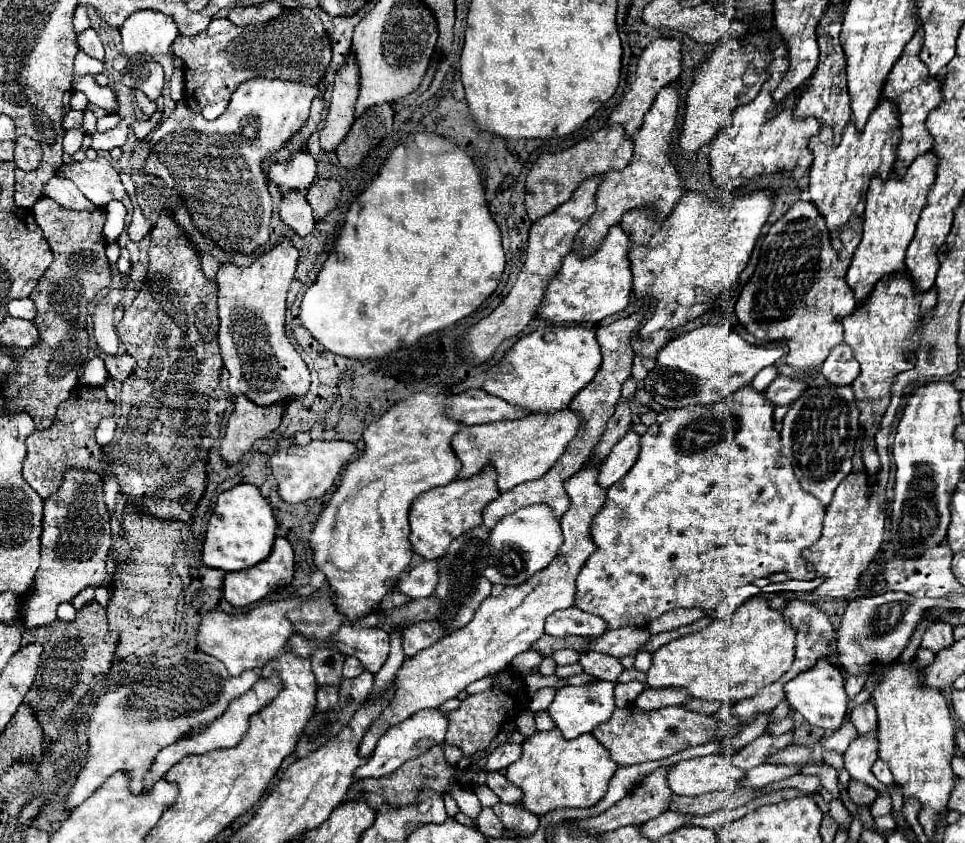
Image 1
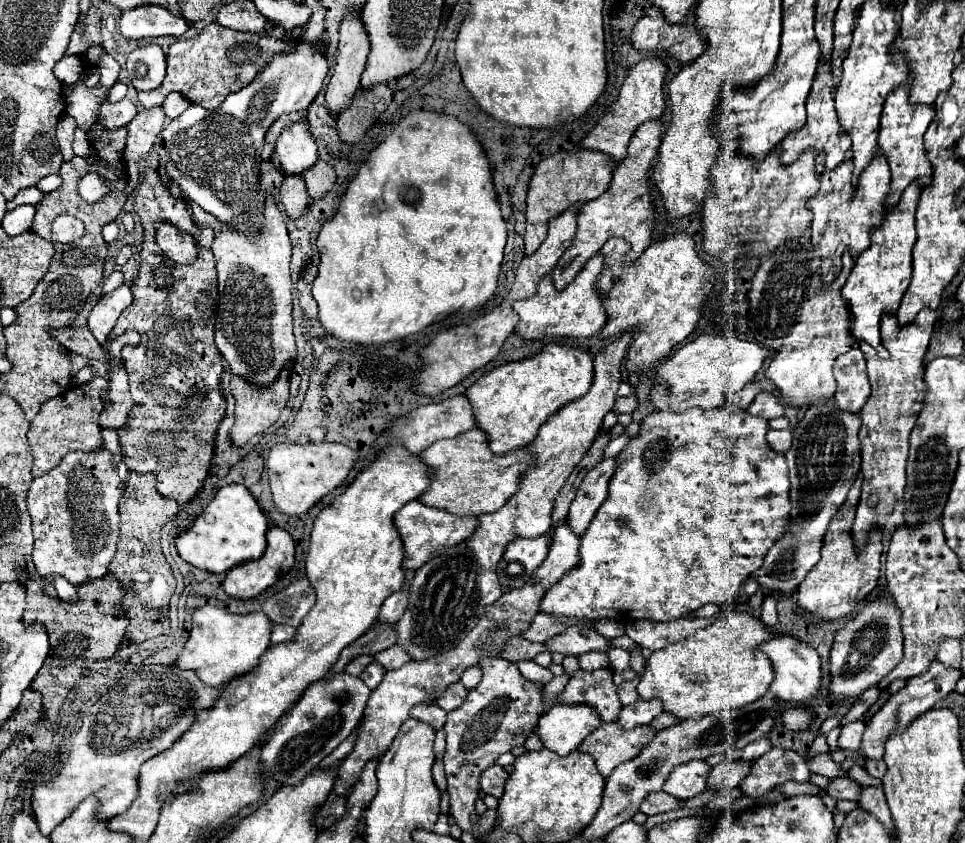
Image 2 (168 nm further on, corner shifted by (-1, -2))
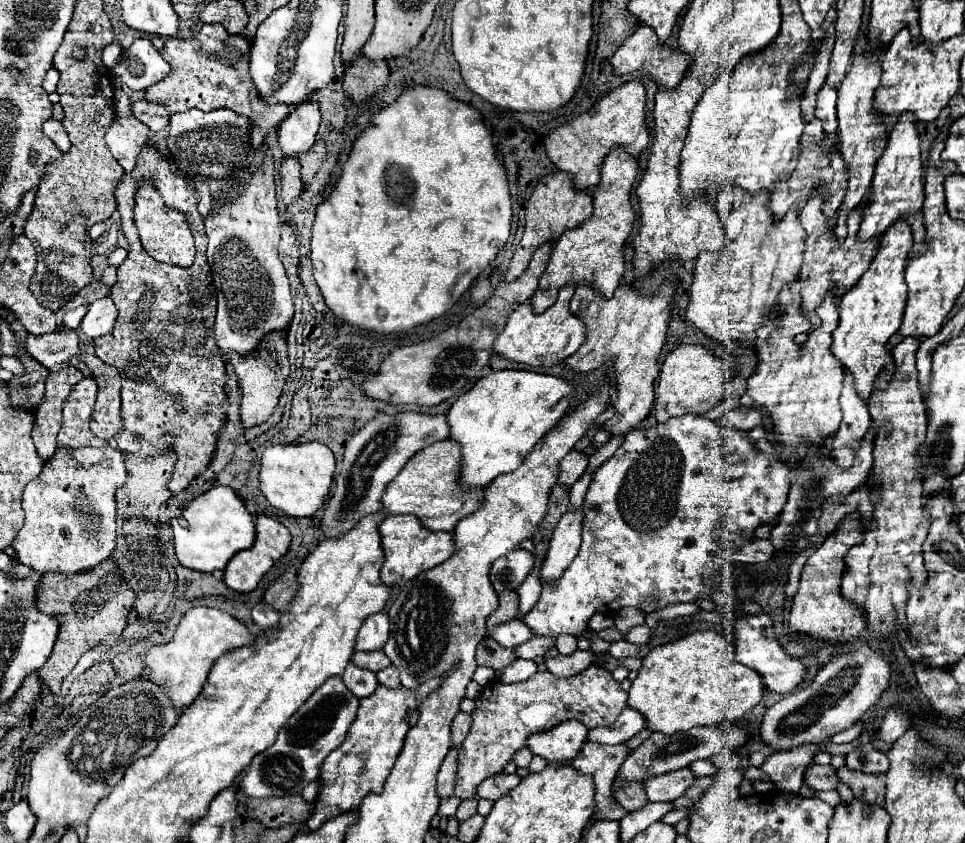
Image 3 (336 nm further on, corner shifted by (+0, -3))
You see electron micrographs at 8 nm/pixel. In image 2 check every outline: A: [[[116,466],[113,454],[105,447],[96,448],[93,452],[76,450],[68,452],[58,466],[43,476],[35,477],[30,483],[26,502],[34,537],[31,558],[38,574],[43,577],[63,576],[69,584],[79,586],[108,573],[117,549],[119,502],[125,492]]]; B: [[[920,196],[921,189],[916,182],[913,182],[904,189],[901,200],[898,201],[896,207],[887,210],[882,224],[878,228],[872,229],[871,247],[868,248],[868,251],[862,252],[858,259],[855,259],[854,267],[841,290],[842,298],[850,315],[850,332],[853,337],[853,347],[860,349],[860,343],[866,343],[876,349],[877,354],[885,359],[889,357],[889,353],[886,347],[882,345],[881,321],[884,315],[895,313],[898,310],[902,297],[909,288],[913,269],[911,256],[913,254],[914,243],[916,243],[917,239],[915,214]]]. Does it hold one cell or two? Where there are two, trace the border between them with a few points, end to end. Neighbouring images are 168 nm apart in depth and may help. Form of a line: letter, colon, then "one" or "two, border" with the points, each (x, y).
A: one
B: one

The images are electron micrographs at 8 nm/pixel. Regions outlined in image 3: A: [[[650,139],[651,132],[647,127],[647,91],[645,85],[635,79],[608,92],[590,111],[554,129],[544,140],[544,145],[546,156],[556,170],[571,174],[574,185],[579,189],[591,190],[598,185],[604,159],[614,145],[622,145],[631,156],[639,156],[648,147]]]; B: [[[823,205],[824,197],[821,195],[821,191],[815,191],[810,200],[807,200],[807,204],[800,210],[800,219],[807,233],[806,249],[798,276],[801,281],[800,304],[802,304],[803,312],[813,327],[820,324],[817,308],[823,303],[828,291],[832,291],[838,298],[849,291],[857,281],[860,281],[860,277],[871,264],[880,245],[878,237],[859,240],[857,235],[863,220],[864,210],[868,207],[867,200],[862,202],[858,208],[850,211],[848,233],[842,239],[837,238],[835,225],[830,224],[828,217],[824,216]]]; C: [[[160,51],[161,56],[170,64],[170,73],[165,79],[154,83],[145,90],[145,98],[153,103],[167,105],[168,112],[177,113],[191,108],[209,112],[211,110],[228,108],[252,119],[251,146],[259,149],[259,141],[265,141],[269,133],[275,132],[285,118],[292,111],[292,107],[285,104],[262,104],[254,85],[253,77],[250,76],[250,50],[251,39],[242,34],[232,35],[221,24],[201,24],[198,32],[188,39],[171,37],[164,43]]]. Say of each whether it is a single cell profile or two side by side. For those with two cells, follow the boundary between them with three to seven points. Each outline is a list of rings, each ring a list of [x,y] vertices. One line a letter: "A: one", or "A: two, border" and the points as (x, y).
A: one
B: one
C: one

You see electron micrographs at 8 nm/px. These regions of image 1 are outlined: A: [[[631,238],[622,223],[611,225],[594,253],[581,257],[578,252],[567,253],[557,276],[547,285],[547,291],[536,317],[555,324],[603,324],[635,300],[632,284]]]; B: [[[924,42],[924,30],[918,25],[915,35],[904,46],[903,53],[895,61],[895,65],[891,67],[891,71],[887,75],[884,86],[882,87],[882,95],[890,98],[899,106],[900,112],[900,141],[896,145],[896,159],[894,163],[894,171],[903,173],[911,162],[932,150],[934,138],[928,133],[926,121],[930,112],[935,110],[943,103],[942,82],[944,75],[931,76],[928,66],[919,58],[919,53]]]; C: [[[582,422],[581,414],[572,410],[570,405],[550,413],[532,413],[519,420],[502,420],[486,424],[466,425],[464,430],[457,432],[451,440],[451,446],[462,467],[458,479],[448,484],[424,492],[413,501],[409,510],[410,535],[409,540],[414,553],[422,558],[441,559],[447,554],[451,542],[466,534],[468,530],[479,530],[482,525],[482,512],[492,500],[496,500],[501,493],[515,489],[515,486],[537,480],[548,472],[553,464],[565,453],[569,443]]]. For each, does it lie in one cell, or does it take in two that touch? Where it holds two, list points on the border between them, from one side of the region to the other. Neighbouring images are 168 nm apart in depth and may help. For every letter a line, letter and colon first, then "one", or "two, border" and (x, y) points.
A: one
B: one
C: two, border (458, 479), (477, 473), (486, 464), (491, 464), (496, 472), (496, 484), (502, 492)

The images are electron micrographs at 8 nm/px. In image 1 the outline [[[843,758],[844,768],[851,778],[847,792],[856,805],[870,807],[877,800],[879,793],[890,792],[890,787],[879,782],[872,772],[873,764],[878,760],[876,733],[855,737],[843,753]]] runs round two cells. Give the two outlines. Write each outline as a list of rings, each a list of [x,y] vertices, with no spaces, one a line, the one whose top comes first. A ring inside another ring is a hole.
[[[876,733],[855,737],[849,744],[849,748],[843,753],[843,758],[844,768],[849,772],[851,781],[872,786],[881,794],[890,792],[890,787],[879,782],[872,772],[873,764],[878,760]]]
[[[851,781],[848,785],[847,792],[850,800],[856,805],[866,805],[870,807],[871,804],[877,800],[879,792],[877,789],[862,782]]]

